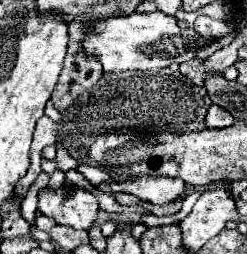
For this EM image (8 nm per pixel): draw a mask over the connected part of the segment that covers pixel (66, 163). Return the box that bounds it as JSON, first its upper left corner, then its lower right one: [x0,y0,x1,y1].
[56,137,78,173]

